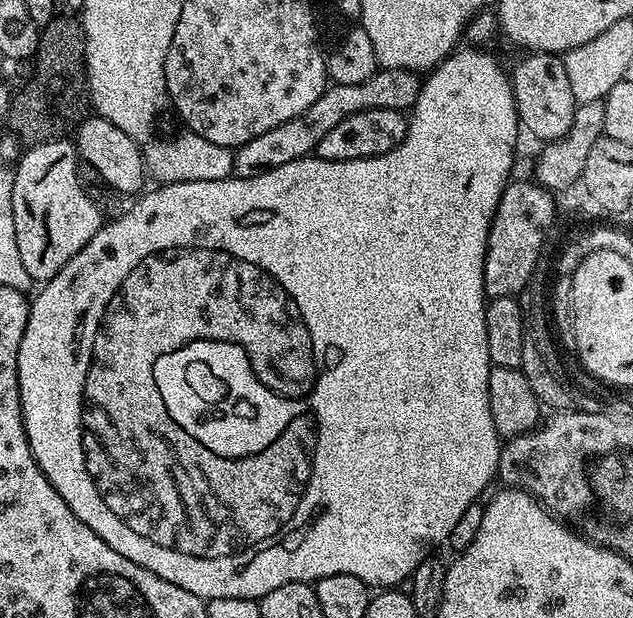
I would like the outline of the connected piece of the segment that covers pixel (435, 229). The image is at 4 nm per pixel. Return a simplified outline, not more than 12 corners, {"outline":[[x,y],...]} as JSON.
{"outline":[[519,121],[146,191],[32,297],[39,470],[200,596],[401,586],[497,476]]}

